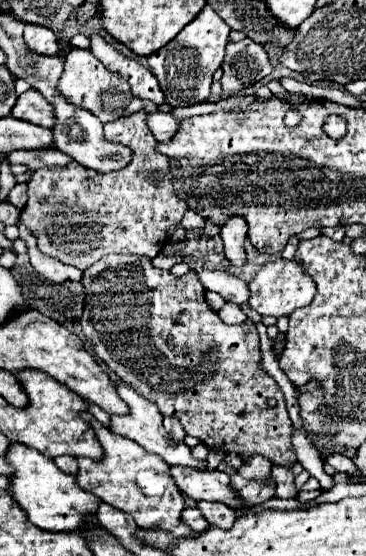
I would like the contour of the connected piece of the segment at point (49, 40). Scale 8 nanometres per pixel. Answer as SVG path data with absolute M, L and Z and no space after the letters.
M26 24L24 28L24 42L30 48L30 52L40 56L56 56L58 54L58 40L52 30L38 26L38 24Z

